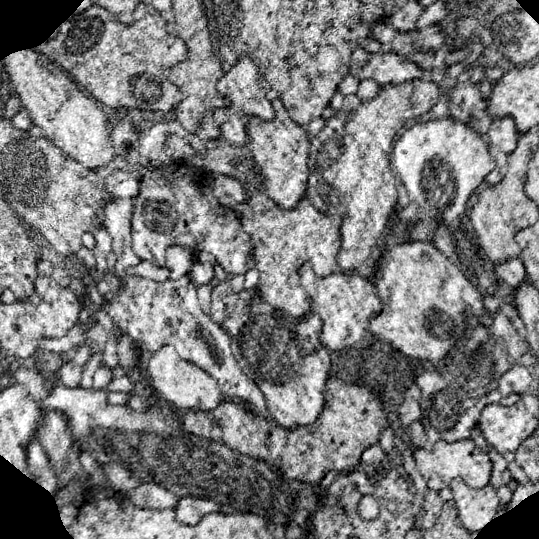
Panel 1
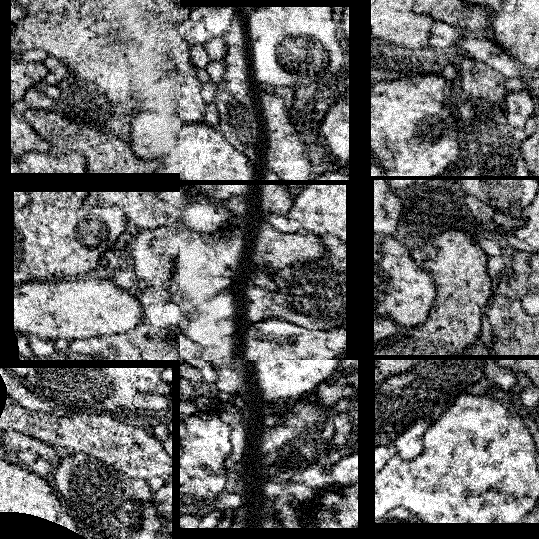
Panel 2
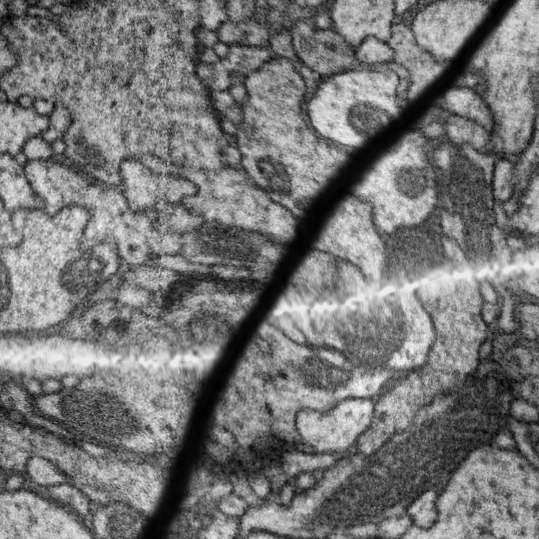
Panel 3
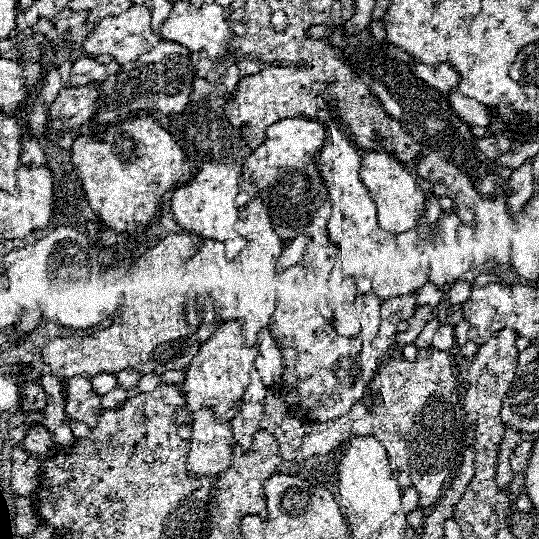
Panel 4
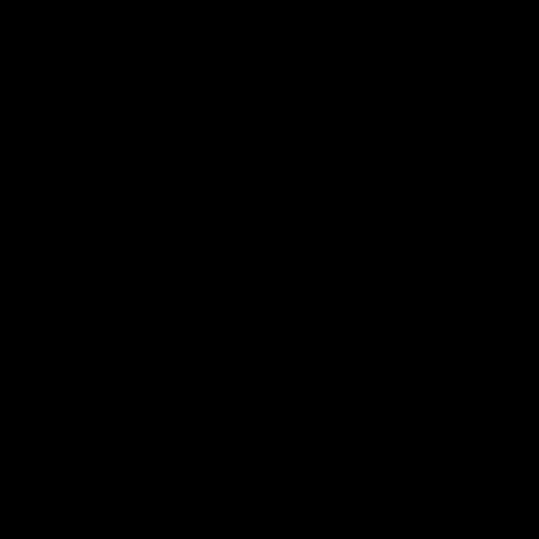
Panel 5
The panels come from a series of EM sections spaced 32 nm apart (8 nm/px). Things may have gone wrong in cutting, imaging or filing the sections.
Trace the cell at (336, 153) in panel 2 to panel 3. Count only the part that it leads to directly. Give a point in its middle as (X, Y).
(384, 169)

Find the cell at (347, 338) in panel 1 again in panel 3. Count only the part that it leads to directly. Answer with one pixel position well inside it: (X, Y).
(348, 230)

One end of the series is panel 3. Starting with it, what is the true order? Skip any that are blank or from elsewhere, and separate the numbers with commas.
3, 1, 2, 4

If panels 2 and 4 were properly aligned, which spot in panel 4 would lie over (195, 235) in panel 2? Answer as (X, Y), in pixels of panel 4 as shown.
(289, 370)

